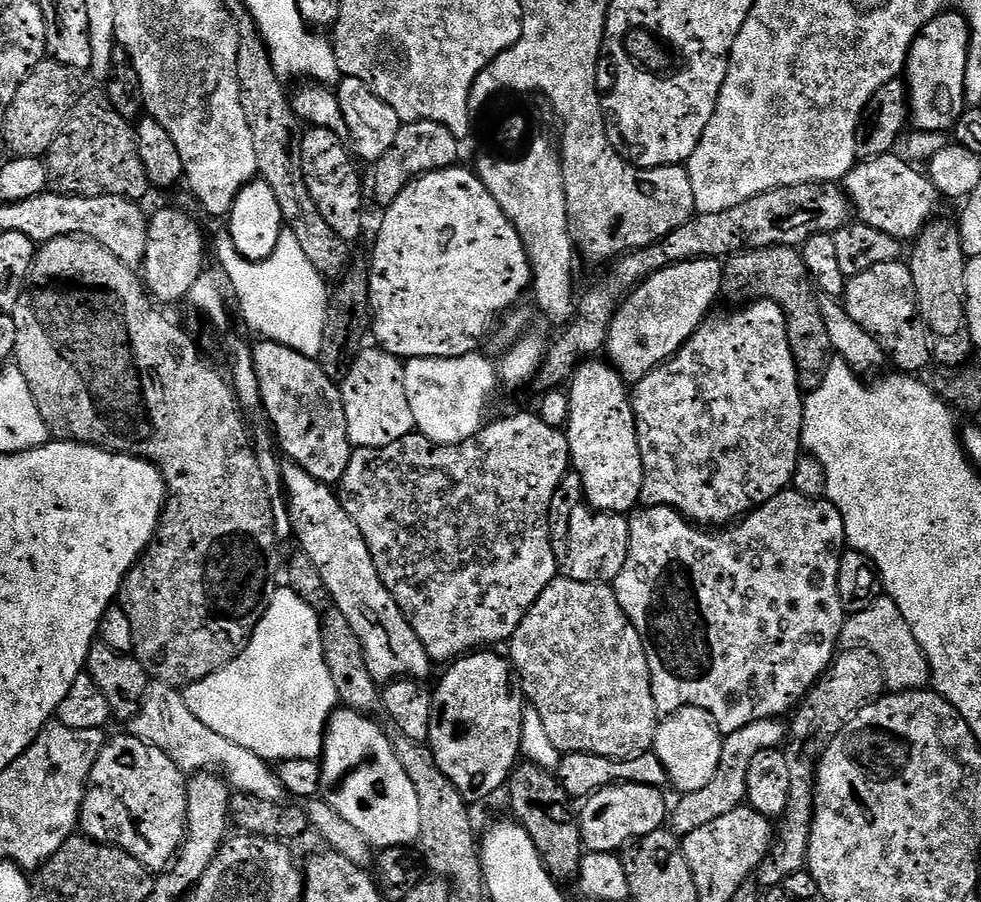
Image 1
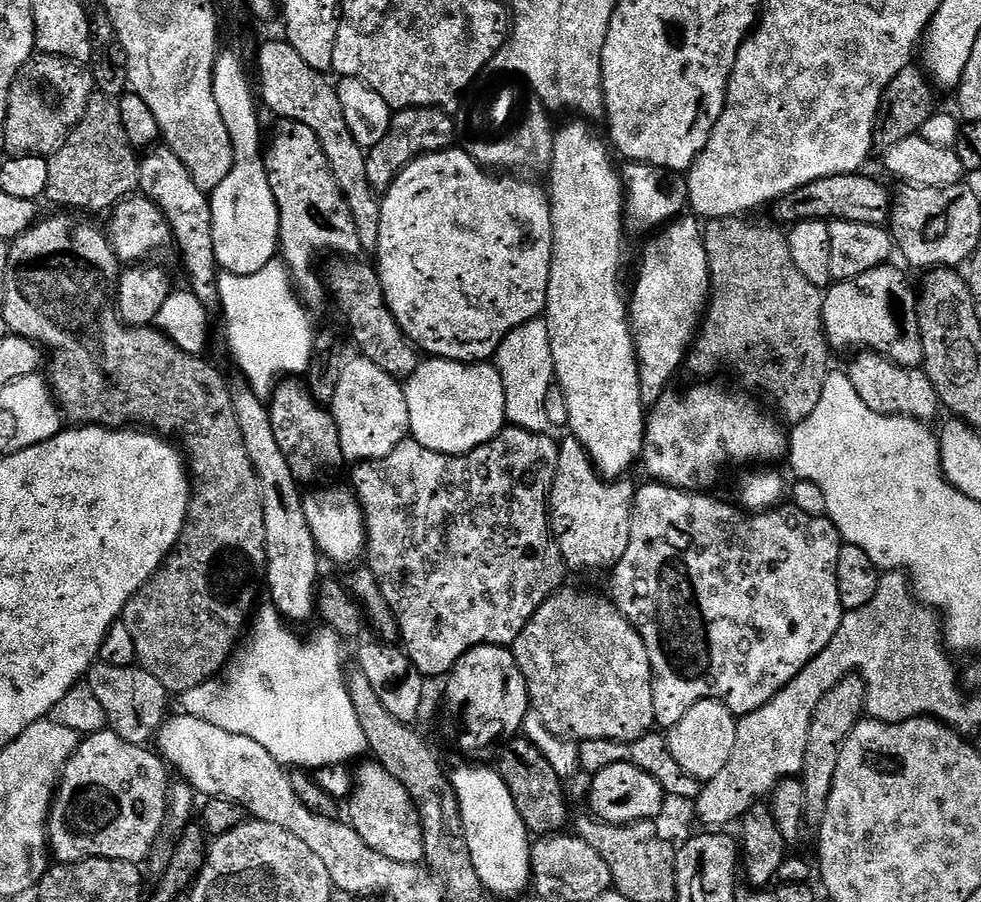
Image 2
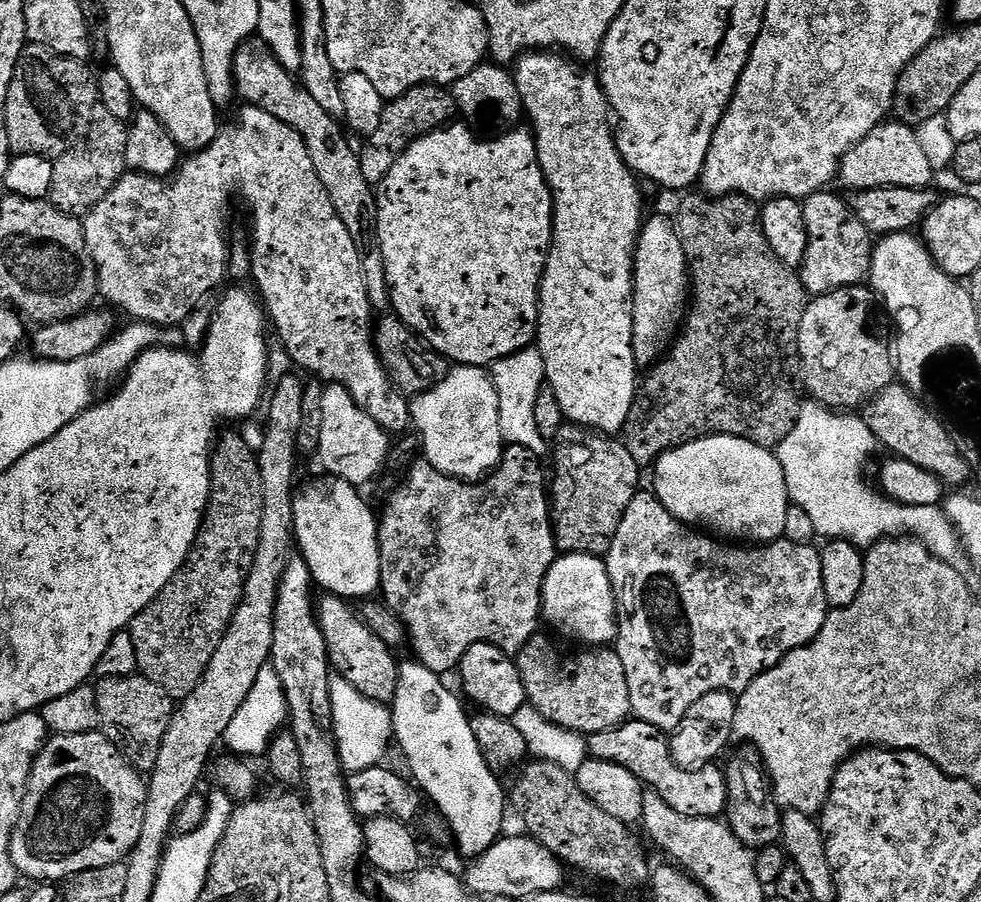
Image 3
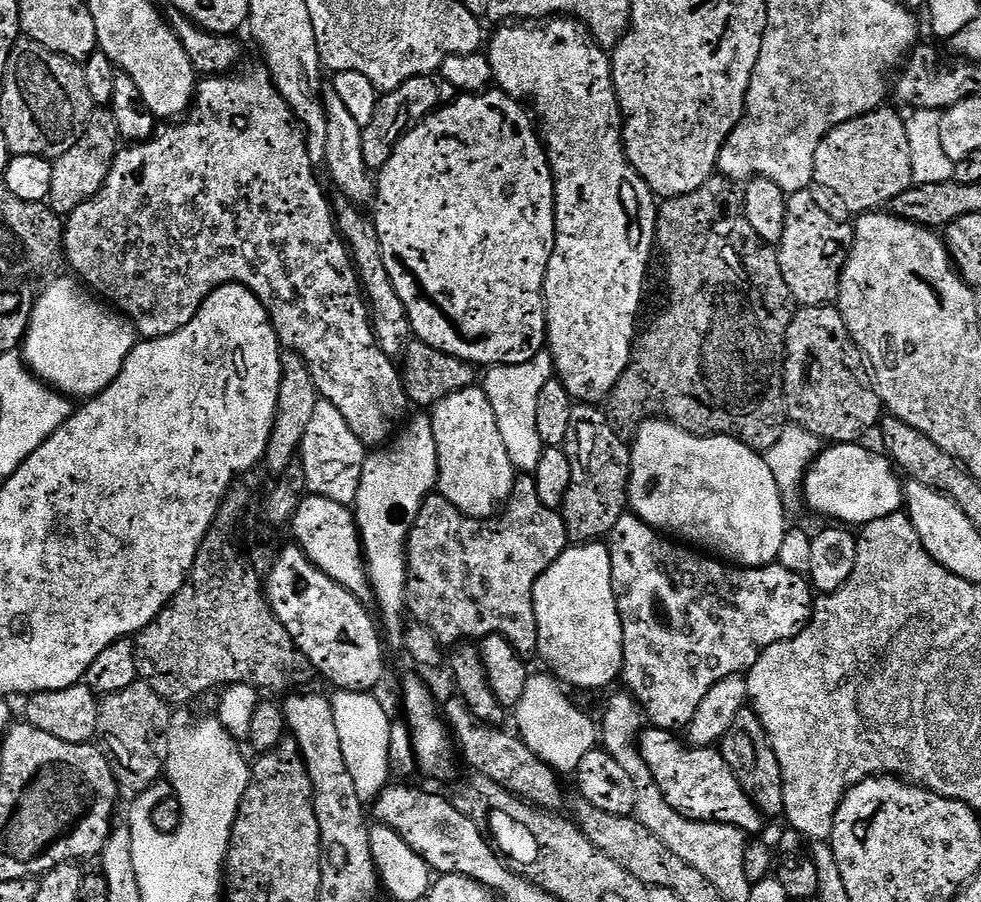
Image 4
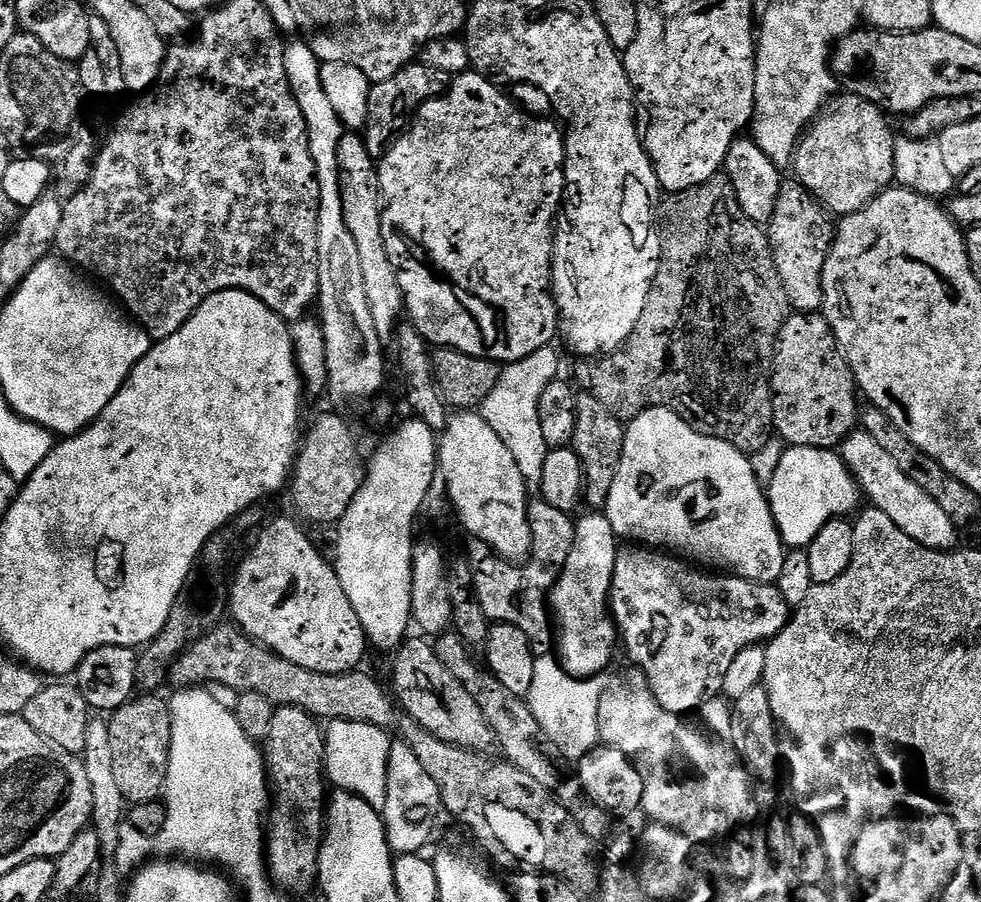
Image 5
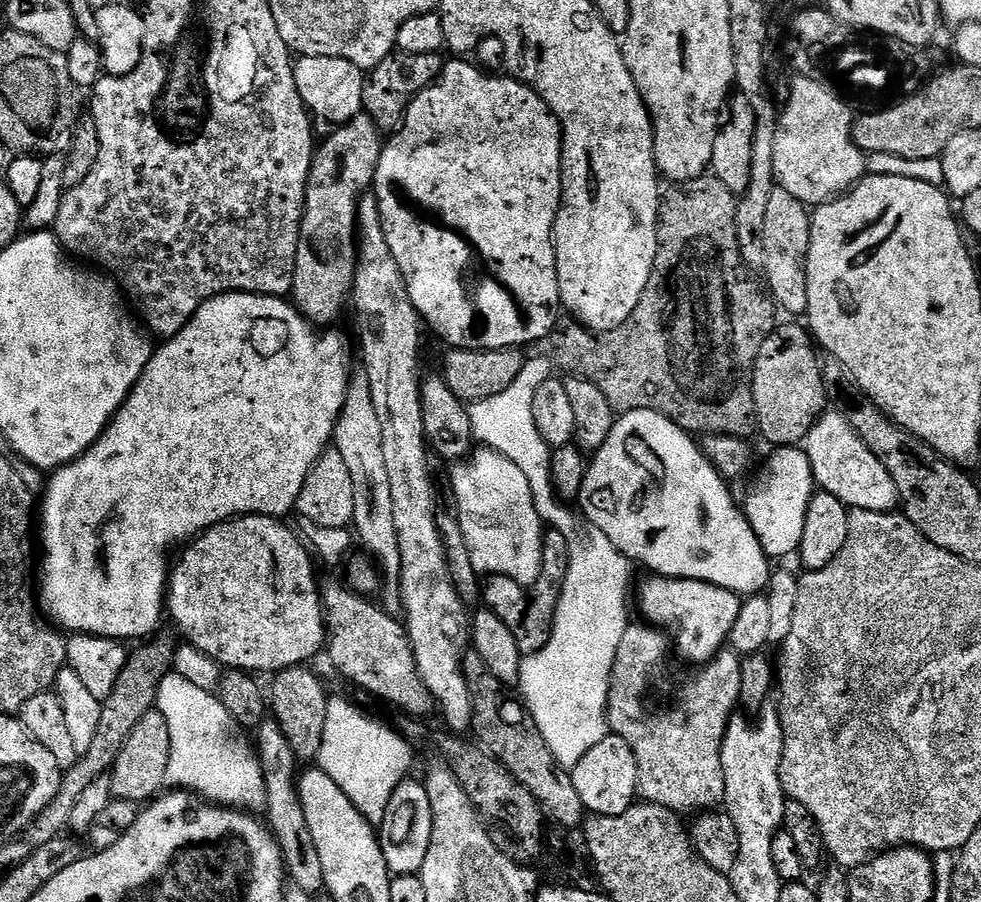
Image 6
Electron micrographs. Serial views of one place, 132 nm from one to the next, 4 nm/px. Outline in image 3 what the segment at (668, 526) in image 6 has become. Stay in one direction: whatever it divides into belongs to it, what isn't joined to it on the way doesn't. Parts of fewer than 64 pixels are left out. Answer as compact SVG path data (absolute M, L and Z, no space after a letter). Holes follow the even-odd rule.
M705 436L662 453L654 465L654 471L656 497L666 506L666 510L670 510L670 514L674 514L674 518L684 524L699 526L732 542L751 542L756 546L770 544L784 536L790 501L786 478L773 449L746 442L737 436Z

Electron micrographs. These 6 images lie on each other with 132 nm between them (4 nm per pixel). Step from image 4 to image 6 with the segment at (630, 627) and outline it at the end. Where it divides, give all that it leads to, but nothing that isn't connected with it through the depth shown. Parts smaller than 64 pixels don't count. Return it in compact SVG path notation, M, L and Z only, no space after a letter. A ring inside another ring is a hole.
M655 574L640 588L640 612L645 621L670 637L675 655L703 666L713 660L729 643L734 622L738 622L741 597L735 592L701 580L672 580Z

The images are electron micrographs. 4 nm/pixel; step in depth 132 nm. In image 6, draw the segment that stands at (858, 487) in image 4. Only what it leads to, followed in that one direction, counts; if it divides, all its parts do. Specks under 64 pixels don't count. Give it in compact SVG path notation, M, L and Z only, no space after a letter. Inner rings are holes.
M780 446L756 476L748 497L742 500L744 517L750 522L762 550L769 558L799 553L802 530L806 530L806 512L818 485L812 473L807 451L800 446Z

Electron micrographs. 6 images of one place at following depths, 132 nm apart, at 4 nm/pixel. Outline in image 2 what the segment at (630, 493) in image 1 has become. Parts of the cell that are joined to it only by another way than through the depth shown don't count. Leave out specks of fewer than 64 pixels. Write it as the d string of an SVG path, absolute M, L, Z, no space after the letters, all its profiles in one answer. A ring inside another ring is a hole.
M576 118L564 129L556 132L556 141L552 151L552 188L550 187L550 199L552 201L552 265L550 266L550 286L546 294L546 306L542 319L546 322L550 334L550 354L554 354L554 370L556 371L555 383L562 390L566 398L566 410L568 411L567 431L588 452L588 457L596 465L597 472L605 478L620 478L632 468L632 463L639 461L644 454L644 429L646 427L646 406L640 397L640 375L636 365L636 344L632 341L632 326L630 323L630 304L626 299L626 292L620 289L620 259L624 256L624 236L626 237L626 225L624 223L624 181L618 171L618 164L612 161L613 153L609 145L600 141L600 136L595 132L591 123Z

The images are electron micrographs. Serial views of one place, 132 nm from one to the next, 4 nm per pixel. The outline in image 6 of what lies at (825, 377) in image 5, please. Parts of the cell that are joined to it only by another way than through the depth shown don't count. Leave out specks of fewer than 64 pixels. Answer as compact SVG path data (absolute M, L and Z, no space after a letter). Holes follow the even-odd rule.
M781 323L773 328L772 333L766 338L766 342L762 342L762 350L758 350L758 358L756 359L756 373L752 379L756 427L759 435L764 435L772 443L772 446L803 445L807 441L810 430L818 423L830 404L828 385L824 383L821 353L814 343L811 331L803 323L788 323L792 324Z

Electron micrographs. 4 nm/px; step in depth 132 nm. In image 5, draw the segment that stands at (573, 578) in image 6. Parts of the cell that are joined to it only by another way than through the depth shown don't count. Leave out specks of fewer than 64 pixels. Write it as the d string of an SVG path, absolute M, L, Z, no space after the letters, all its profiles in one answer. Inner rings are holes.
M552 346L543 348L507 365L501 371L498 386L490 390L490 398L486 398L478 409L484 420L490 422L494 434L506 442L506 450L514 454L514 462L518 462L518 470L522 470L524 483L532 490L540 487L543 463L549 452L546 438L542 438L542 425L538 423L538 398L542 398L542 390L561 375L560 356L554 349ZM544 654L537 659L534 666L534 683L530 685L526 703L534 714L534 718L538 718L538 726L542 726L542 730L546 730L546 734L552 739L556 751L564 757L565 761L579 762L582 757L593 752L601 743L600 731L598 730L598 698L601 687L599 679L580 679L565 672L555 655Z

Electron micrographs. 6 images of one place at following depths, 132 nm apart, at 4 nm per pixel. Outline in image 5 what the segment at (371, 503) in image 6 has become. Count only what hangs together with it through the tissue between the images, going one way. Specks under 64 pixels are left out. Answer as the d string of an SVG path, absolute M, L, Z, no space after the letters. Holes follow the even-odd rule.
M289 43L284 50L284 61L294 102L298 102L302 118L306 118L310 158L314 158L314 174L318 178L318 319L326 338L326 396L332 399L336 407L333 409L344 410L340 408L348 408L359 400L371 401L383 386L386 346L378 338L378 330L374 330L374 314L370 314L370 302L366 299L360 256L342 211L338 146L346 134L344 123L322 87L322 62L314 50L307 43Z

